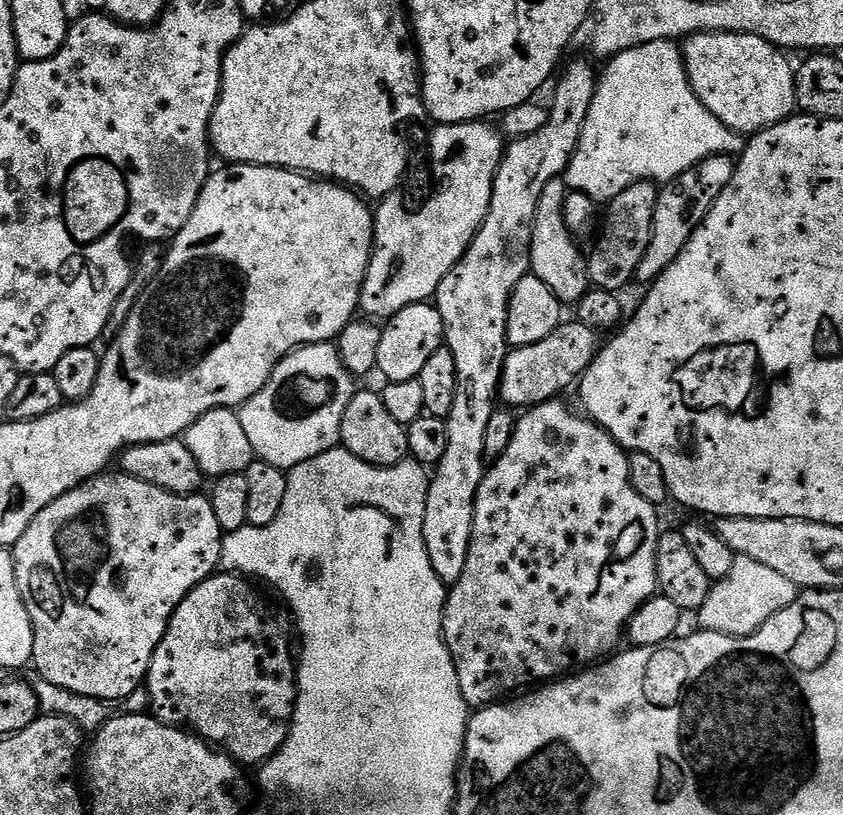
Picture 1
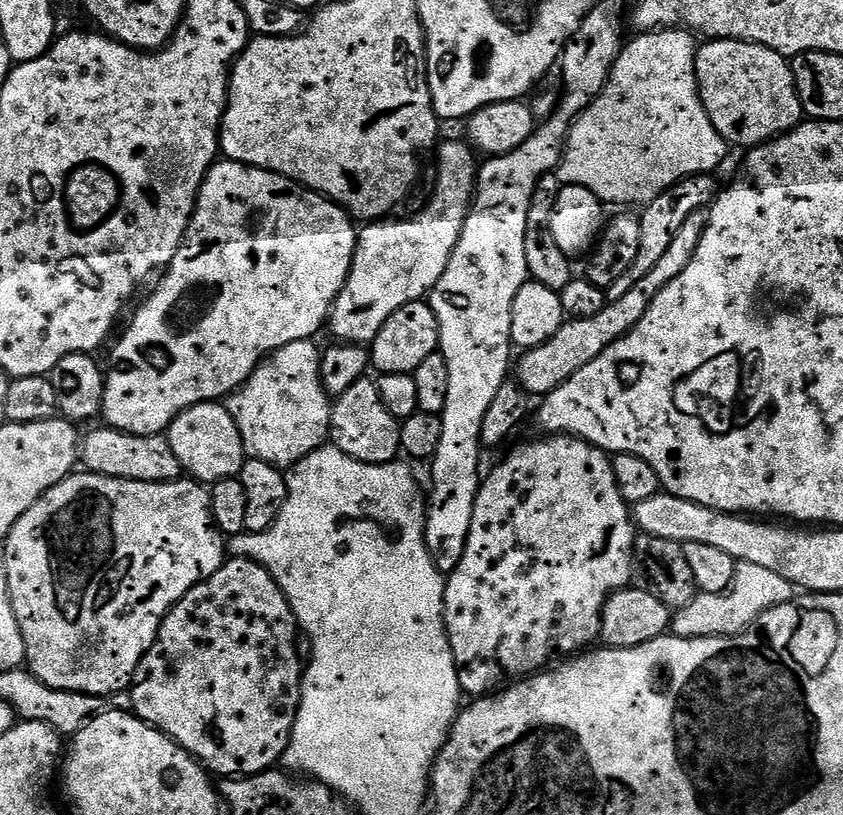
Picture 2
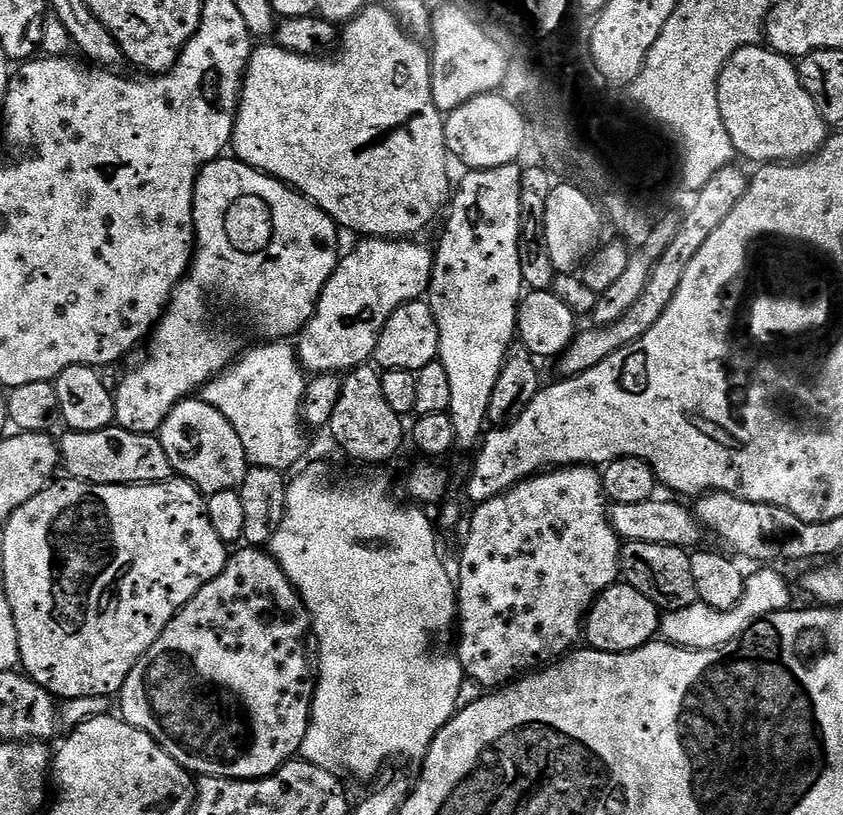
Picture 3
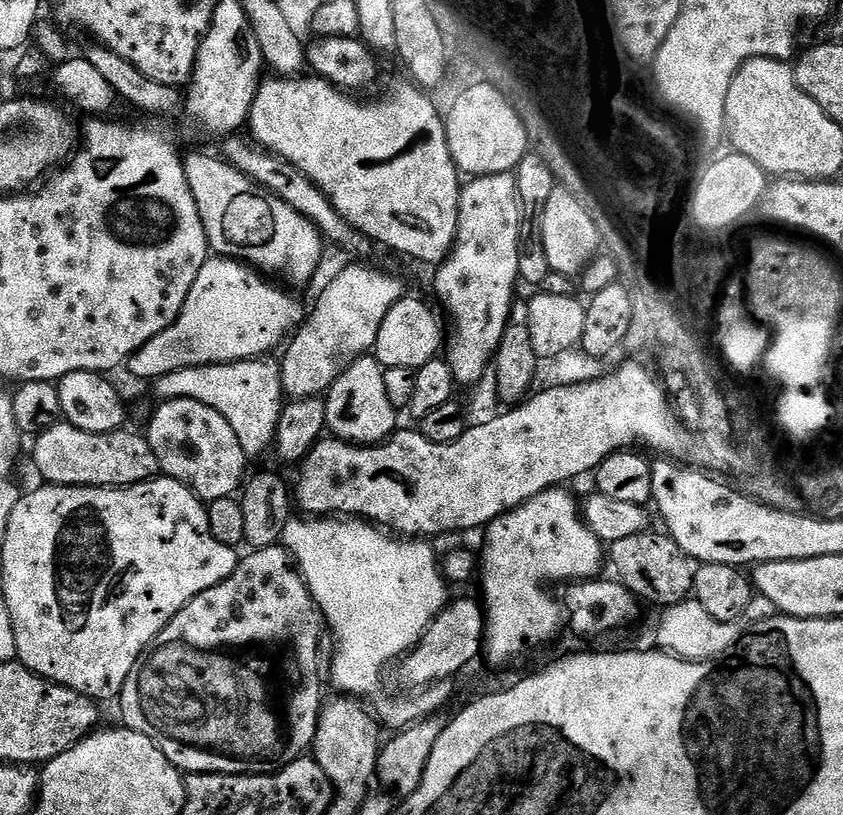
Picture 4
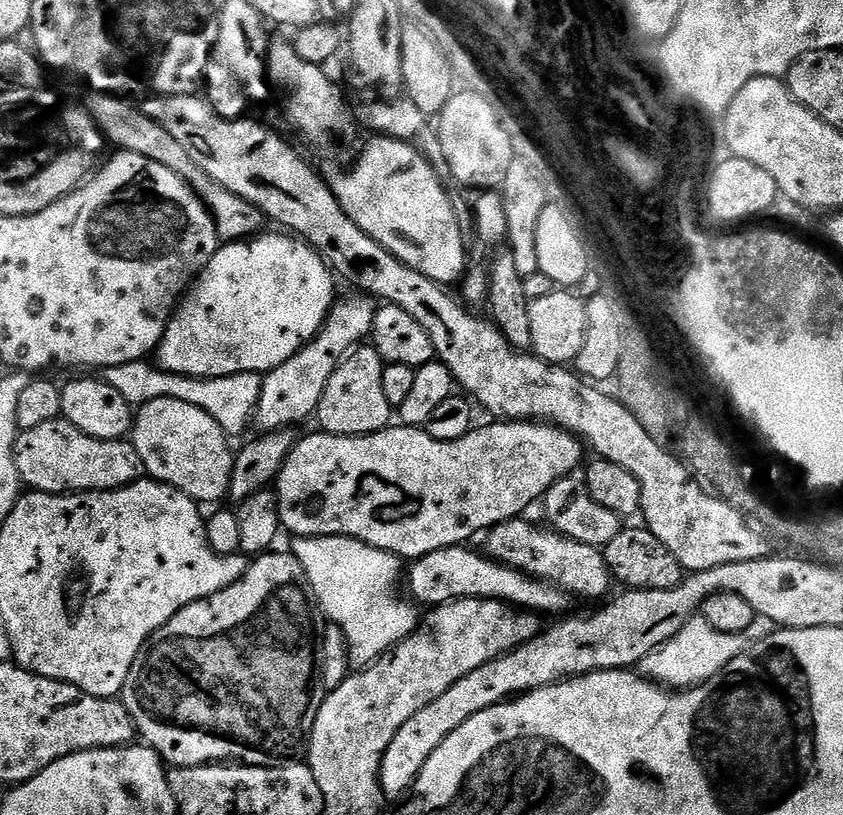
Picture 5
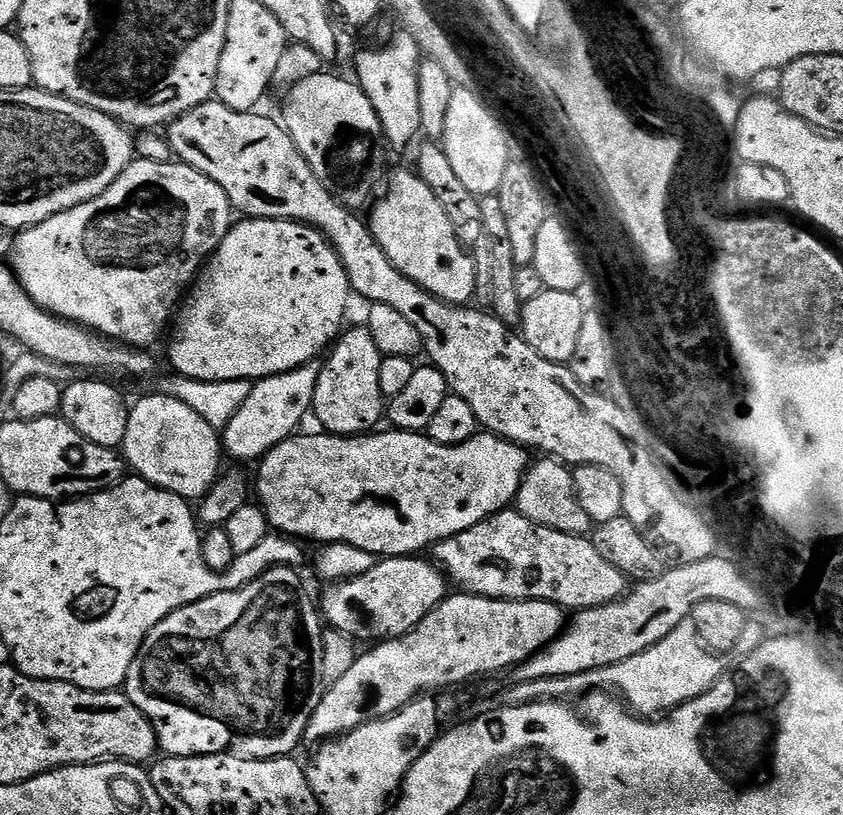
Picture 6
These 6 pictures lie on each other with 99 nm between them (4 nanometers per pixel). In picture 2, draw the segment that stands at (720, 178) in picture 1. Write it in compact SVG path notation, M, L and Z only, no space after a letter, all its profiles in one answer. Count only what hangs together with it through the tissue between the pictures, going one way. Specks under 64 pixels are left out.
M712 174L688 176L674 186L670 186L665 192L660 192L658 198L654 198L654 202L643 205L641 212L644 213L639 213L638 216L640 222L638 258L634 258L634 266L630 266L630 270L626 270L626 274L622 274L622 278L618 278L618 282L614 282L614 286L606 289L606 296L609 301L626 298L626 294L630 294L634 285L645 274L650 274L650 270L654 270L654 266L658 266L658 262L662 262L662 254L666 254L670 242L674 242L674 234L678 234L678 230L682 230L686 218L690 218L690 214L707 209L716 199L718 195L716 178Z

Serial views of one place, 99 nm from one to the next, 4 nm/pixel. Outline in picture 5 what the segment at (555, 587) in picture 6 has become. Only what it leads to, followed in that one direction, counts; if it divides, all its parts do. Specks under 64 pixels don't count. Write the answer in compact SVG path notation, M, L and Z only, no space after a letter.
M528 518L508 520L505 524L496 524L488 529L483 551L499 564L505 564L525 572L547 584L556 584L573 597L584 600L596 600L599 596L609 595L608 587L614 584L614 577L608 571L604 553L594 546L586 546L577 540L561 536L551 527L539 528L531 524Z

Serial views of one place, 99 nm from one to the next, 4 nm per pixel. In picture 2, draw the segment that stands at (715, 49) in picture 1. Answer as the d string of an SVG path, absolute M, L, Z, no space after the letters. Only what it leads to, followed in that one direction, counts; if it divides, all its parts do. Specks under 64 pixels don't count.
M708 40L696 50L696 81L702 106L729 146L751 150L792 131L805 119L792 65L782 54L745 40Z

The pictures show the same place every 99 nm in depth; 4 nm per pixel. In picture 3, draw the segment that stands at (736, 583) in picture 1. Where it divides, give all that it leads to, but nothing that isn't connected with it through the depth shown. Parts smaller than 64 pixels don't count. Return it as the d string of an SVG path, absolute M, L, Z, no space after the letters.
M760 566L753 576L749 575L744 582L744 593L738 602L738 606L734 606L730 610L723 612L722 610L714 610L714 606L706 606L699 602L691 604L688 608L682 610L674 610L673 612L664 612L660 621L659 635L663 637L669 644L679 644L682 648L719 648L722 644L728 644L732 640L739 640L744 635L744 631L748 629L756 620L761 620L764 616L769 616L775 612L787 612L793 607L792 592L788 589L788 584L784 581L784 576L780 572L775 572L775 567Z

